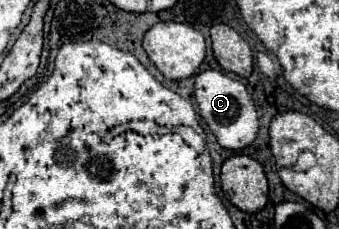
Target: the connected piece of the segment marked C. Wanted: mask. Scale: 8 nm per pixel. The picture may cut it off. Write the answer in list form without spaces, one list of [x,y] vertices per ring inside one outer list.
[[[206,69],[206,71],[196,75],[194,97],[198,101],[202,119],[206,121],[206,125],[210,127],[210,131],[216,135],[218,143],[224,149],[234,149],[236,151],[236,149],[248,147],[256,139],[259,130],[258,113],[250,93],[244,87],[244,83],[240,83],[238,79],[228,77],[222,71]]]

